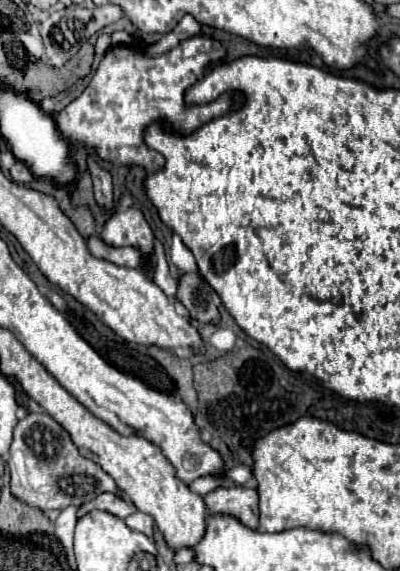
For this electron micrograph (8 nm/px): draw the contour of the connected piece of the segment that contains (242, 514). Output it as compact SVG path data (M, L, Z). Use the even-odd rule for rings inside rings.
M235 486L235 488L217 488L211 494L207 494L205 504L209 512L227 512L235 518L241 518L241 522L249 528L259 526L259 508L257 508L257 490L247 486Z

